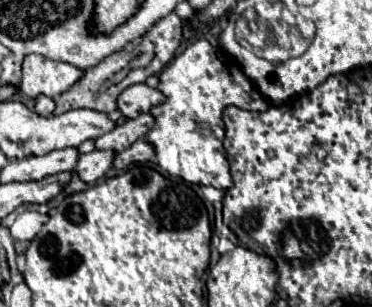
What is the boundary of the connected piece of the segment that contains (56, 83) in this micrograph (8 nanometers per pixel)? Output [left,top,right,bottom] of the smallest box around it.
[20,55,84,99]

